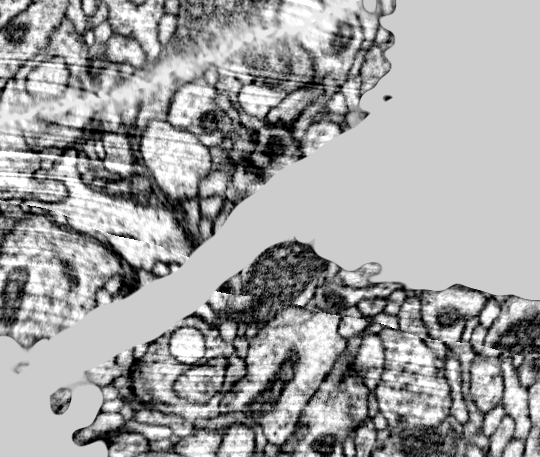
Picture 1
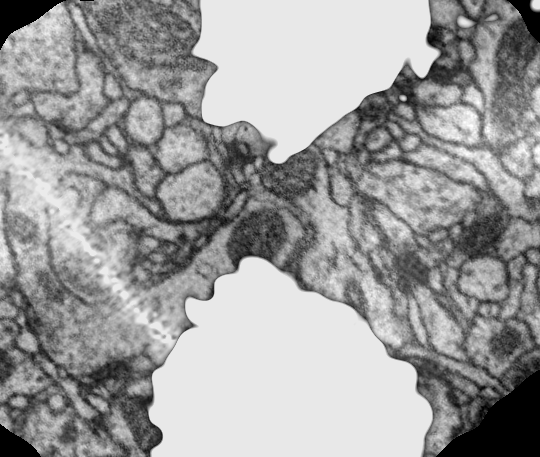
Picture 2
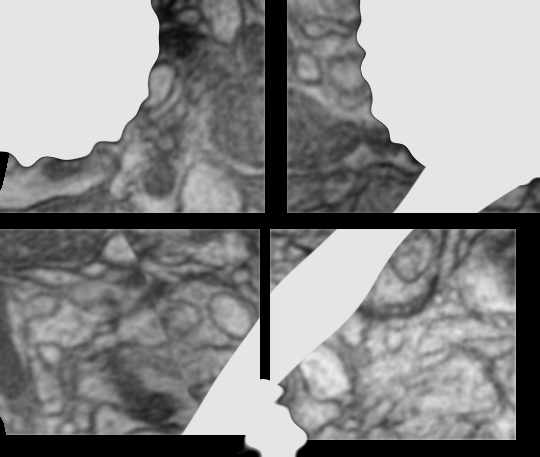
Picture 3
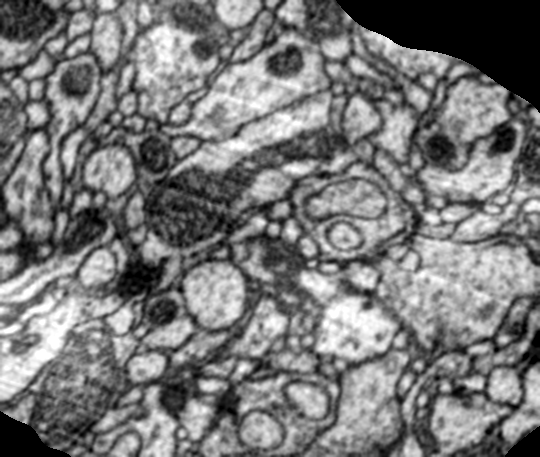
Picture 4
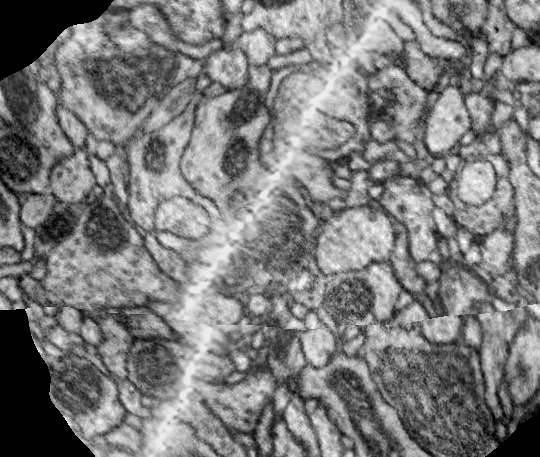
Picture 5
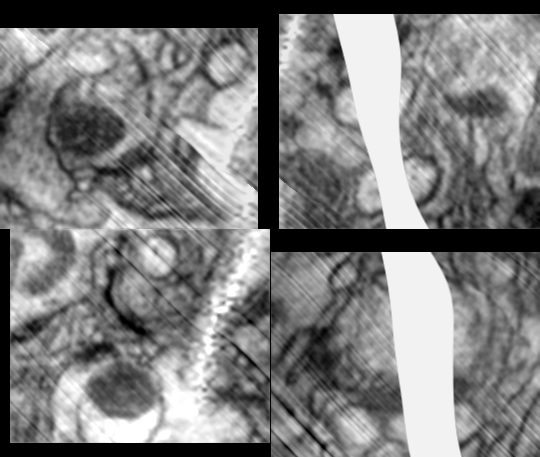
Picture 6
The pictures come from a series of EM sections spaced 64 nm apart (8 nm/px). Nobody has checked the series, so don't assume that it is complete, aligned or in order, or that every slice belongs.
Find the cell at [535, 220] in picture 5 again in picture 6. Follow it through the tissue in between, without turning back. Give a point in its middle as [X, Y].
[21, 168]

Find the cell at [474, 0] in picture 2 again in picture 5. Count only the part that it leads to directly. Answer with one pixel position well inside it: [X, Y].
[125, 436]

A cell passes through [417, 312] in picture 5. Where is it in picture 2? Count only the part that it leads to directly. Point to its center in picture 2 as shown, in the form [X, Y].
[144, 123]

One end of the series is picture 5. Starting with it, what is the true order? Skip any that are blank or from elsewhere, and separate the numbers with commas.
5, 3, 4, 1, 6, 2

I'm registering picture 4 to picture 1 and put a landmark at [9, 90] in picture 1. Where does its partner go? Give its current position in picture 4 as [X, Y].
[298, 451]

